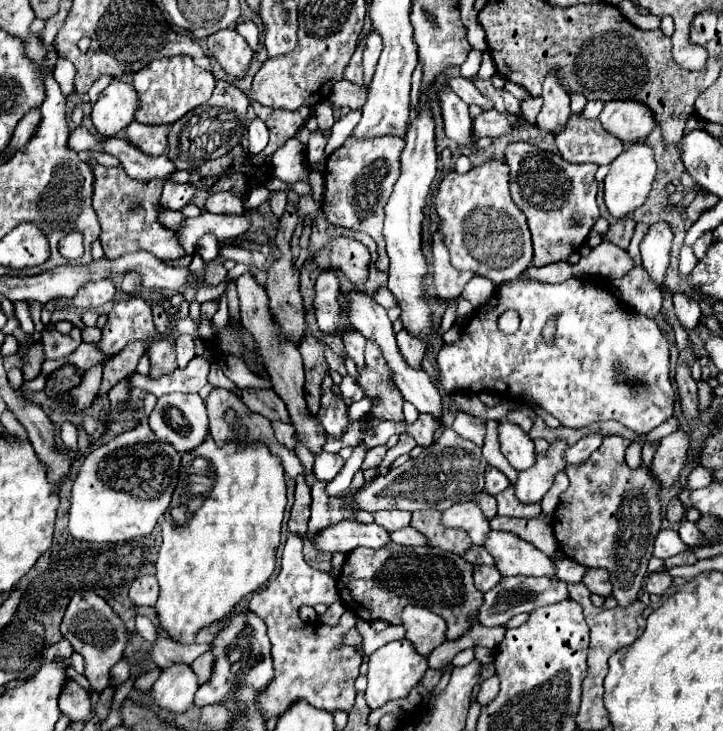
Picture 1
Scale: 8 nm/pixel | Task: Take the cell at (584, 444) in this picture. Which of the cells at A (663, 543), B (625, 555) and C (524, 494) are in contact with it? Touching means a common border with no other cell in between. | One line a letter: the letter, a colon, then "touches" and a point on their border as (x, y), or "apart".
A: apart
B: touches (588, 457)
C: touches (563, 457)

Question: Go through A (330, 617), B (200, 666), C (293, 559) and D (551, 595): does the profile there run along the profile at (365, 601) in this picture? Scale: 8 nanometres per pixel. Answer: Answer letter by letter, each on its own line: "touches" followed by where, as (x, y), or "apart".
A: touches (344, 604)
B: apart
C: touches (338, 590)
D: touches (483, 601)

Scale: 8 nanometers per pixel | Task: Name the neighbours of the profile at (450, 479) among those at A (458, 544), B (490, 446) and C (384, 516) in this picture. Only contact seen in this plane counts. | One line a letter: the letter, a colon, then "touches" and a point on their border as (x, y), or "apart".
A: touches (428, 509)
B: touches (483, 456)
C: touches (393, 509)

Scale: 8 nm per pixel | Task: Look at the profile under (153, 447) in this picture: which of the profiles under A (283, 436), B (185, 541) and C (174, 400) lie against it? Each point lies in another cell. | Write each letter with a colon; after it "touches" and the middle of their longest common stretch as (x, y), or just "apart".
A: apart
B: touches (174, 487)
C: touches (163, 440)

